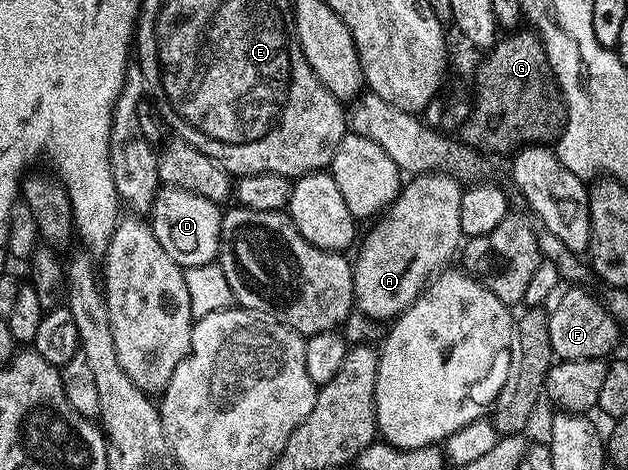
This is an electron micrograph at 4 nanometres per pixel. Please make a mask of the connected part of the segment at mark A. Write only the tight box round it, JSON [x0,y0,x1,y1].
[353,172,464,320]

